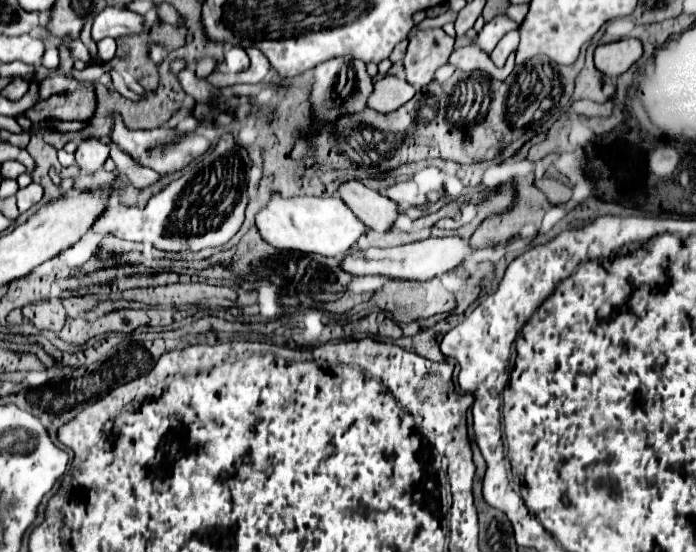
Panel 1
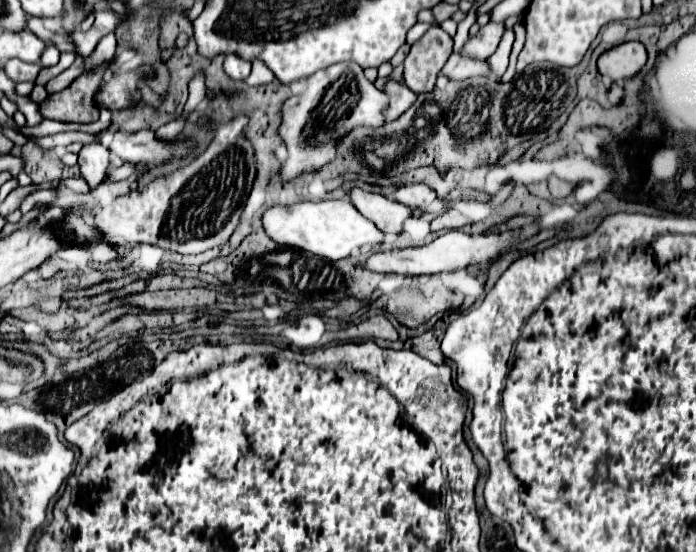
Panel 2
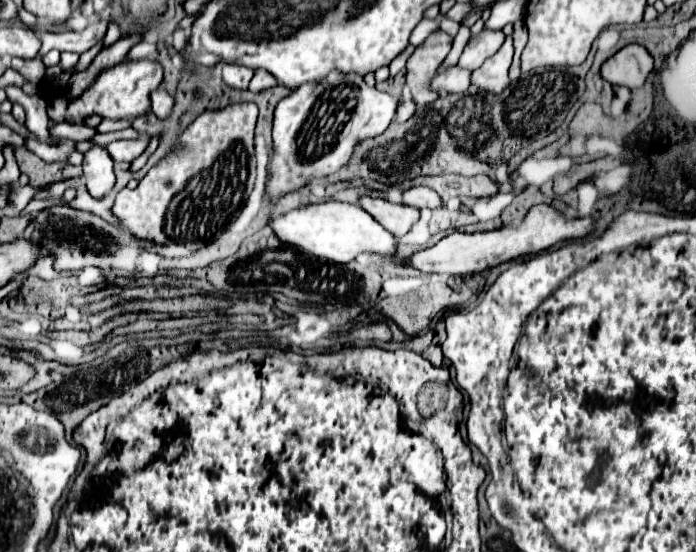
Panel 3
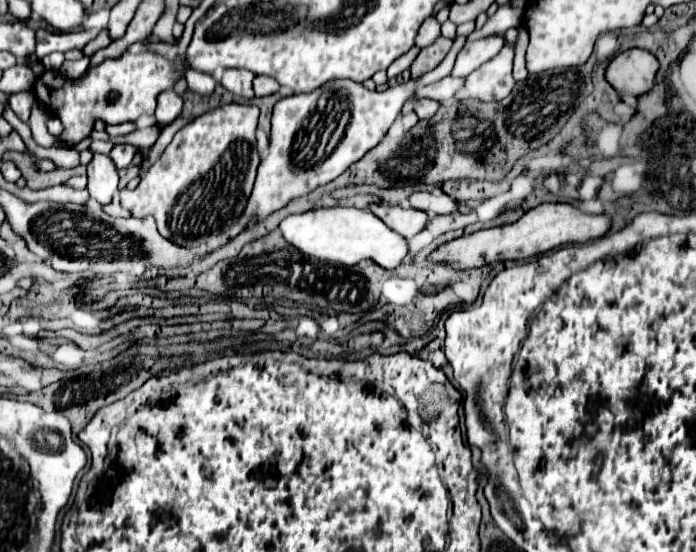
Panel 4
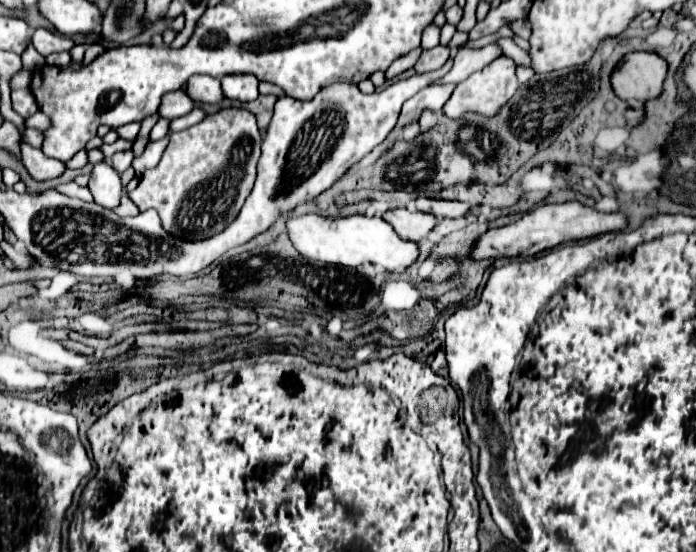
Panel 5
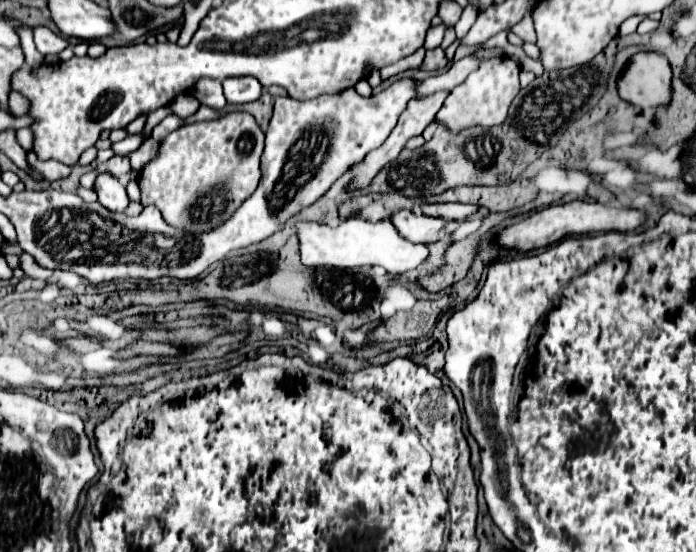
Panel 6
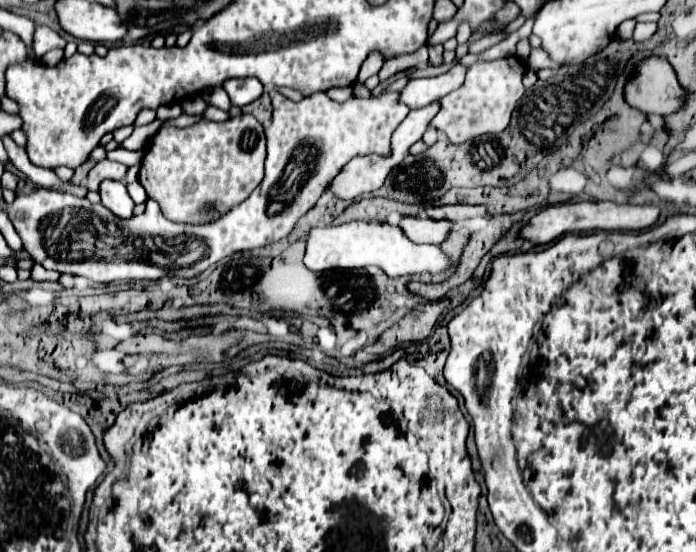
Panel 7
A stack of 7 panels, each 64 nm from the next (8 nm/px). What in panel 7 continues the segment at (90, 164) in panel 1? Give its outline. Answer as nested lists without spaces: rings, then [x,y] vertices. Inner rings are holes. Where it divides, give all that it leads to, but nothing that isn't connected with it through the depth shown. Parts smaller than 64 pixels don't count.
[[[102,180],[98,192],[100,192],[102,204],[104,204],[112,214],[116,214],[116,216],[120,216],[120,218],[132,216],[134,202],[132,202],[132,198],[128,196],[126,186],[124,186],[122,182],[116,182],[116,180]]]

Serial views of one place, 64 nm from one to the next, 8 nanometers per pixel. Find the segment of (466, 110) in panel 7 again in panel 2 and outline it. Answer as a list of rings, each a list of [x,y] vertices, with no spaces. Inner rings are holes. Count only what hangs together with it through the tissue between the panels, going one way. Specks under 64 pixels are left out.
[[[506,30],[502,36],[502,42],[498,46],[498,50],[488,58],[490,66],[492,66],[492,72],[494,72],[494,78],[498,80],[509,64],[510,50],[514,44],[514,32],[513,30]]]

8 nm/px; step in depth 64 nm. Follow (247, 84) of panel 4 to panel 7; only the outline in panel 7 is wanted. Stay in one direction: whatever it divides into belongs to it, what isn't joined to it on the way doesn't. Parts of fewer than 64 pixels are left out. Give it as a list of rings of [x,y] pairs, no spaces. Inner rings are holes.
[[[232,78],[222,84],[234,106],[246,106],[262,96],[262,84],[256,78]]]

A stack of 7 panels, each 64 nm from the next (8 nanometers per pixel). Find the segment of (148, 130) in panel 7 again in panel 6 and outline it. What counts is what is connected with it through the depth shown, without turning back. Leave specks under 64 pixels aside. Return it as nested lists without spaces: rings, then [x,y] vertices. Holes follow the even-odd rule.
[[[142,132],[135,135],[128,135],[122,141],[112,144],[112,150],[119,155],[127,155],[137,150],[145,141],[146,138],[142,136]]]

